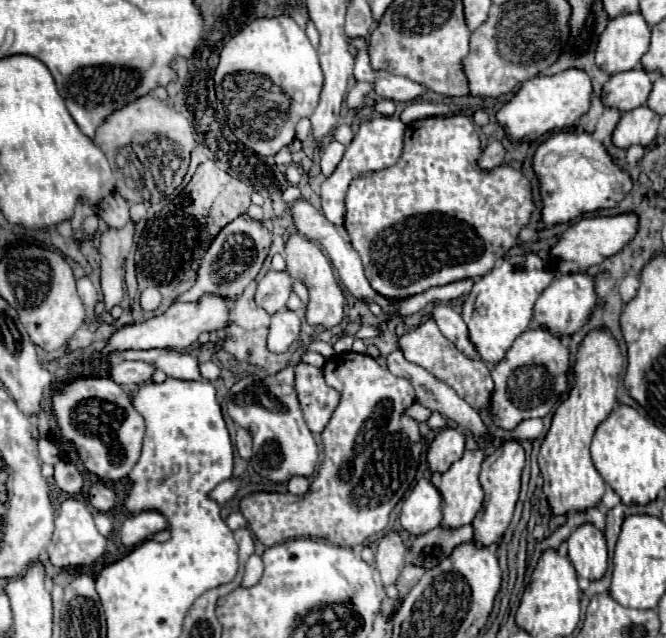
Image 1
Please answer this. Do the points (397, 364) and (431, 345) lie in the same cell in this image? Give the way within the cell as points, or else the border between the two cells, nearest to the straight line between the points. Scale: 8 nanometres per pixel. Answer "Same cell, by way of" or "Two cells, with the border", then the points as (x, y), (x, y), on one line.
Two cells, with the border (398, 349), (402, 351), (404, 358), (408, 362), (421, 366), (438, 380), (442, 380), (442, 382), (451, 386), (457, 394)

